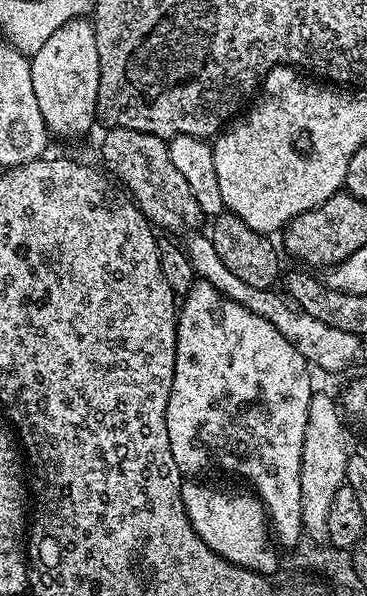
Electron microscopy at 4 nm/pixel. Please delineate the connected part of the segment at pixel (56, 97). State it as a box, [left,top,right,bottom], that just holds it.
[30,17,99,135]

